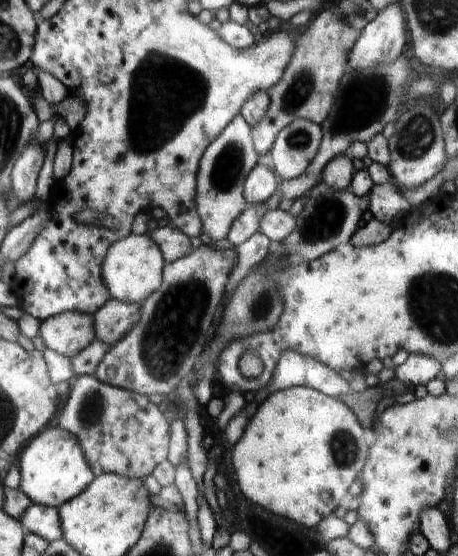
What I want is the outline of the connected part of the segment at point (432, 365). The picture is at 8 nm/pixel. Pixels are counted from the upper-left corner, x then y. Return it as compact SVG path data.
M408 354L408 358L394 368L394 378L402 382L404 386L426 386L428 380L436 378L440 370L440 362L428 356L418 356L418 354Z

